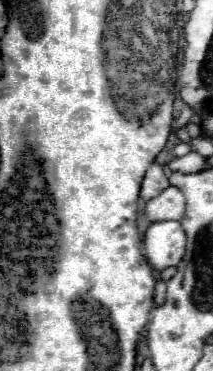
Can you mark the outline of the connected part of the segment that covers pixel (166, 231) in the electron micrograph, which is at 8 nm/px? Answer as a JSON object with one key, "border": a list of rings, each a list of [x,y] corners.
{"border":[[[155,222],[145,232],[145,256],[149,264],[163,272],[169,266],[177,266],[185,254],[185,232],[179,222]]]}

